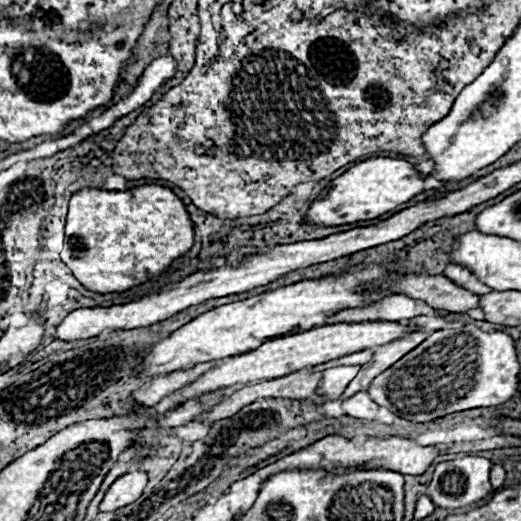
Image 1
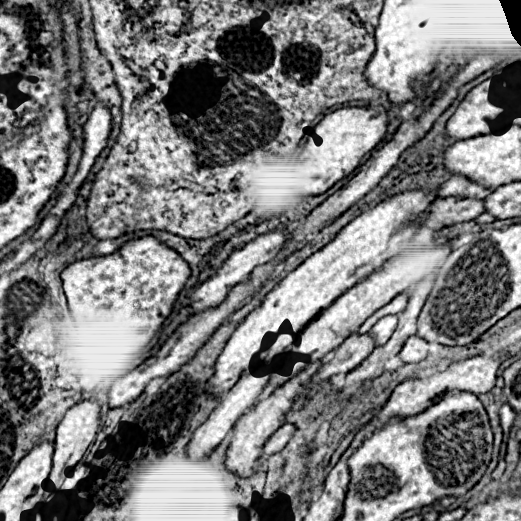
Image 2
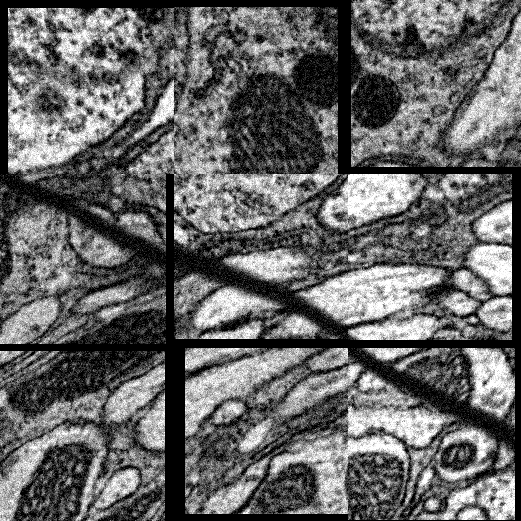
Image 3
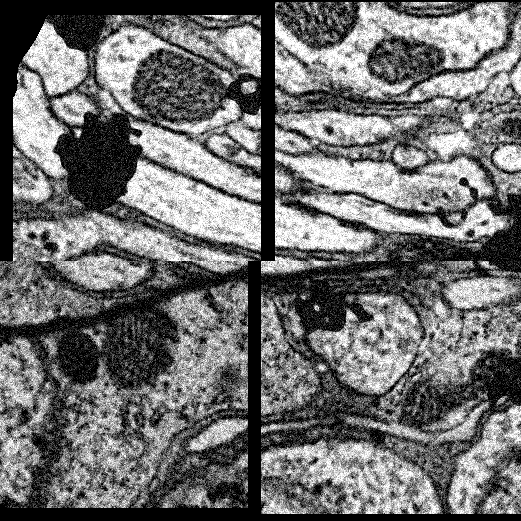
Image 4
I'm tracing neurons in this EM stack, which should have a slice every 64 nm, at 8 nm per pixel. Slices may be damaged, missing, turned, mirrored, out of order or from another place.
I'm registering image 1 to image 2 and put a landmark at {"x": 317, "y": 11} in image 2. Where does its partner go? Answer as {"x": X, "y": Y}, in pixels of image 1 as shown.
{"x": 415, "y": 56}

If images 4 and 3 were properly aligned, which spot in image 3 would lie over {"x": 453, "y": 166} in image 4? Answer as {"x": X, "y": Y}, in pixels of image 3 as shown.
{"x": 189, "y": 434}

